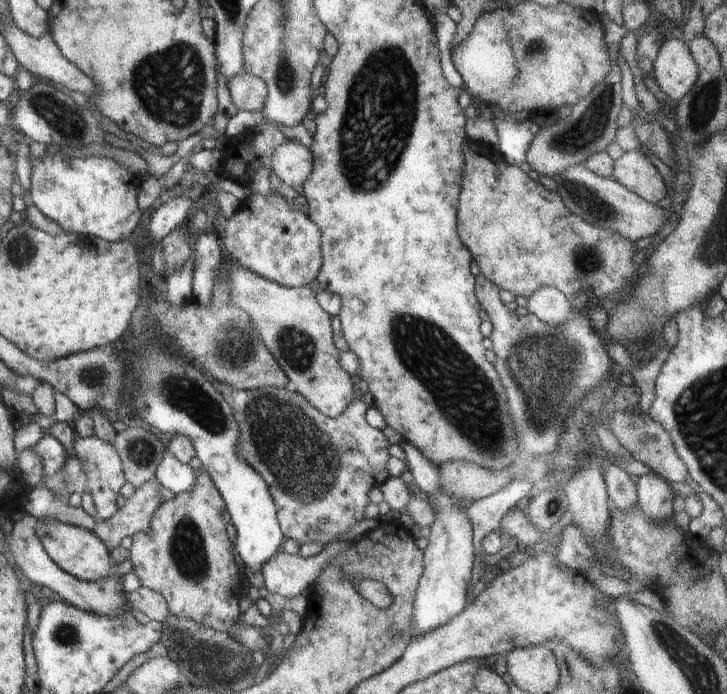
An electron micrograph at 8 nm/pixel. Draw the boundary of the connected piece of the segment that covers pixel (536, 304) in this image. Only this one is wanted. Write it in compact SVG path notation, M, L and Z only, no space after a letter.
M544 286L536 290L528 298L527 310L544 324L552 324L552 326L564 326L573 315L568 298L558 288L552 286Z

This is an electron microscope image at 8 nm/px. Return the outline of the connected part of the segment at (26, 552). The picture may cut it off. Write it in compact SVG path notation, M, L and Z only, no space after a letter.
M32 515L23 517L13 523L13 530L10 532L10 538L1 535L1 540L7 544L10 554L16 562L16 566L22 570L22 574L31 580L34 585L48 586L57 598L80 608L80 610L88 610L94 612L98 616L110 616L110 618L118 618L124 612L130 612L126 605L126 593L122 588L122 578L120 576L106 576L98 582L84 582L67 572L64 572L44 550L40 538L36 536L36 528L38 528L38 519Z

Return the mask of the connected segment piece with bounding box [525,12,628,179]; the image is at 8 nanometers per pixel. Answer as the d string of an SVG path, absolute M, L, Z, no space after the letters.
M606 12L599 15L604 27L606 44L609 47L608 55L612 70L604 80L590 94L580 98L570 113L561 115L552 126L537 128L537 135L530 142L526 152L526 163L536 174L544 174L550 178L562 176L570 166L584 165L592 154L605 152L608 144L615 140L616 118L622 109L621 71L617 61L621 40L628 32L624 26L618 26L612 21Z

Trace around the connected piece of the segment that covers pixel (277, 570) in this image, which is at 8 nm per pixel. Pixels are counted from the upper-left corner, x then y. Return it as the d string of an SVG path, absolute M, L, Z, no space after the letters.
M281 549L262 566L260 572L268 592L281 594L284 598L298 598L316 582L322 565L320 558L303 558Z

